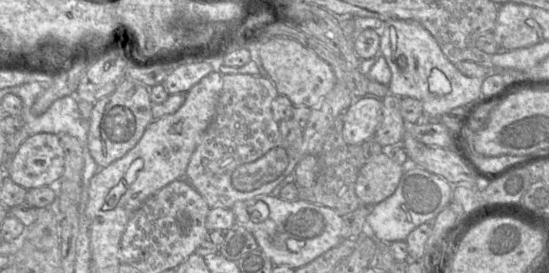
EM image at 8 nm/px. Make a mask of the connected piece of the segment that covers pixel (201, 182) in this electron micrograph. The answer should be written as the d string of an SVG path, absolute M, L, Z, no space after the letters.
M224 74L222 79L216 115L193 152L185 173L186 180L210 208L231 209L237 201L271 194L278 184L294 172L305 155L313 155L331 123L354 101L345 85L336 82L321 102L311 108L299 151L283 139L278 122L273 119L271 104L279 93L268 77Z

